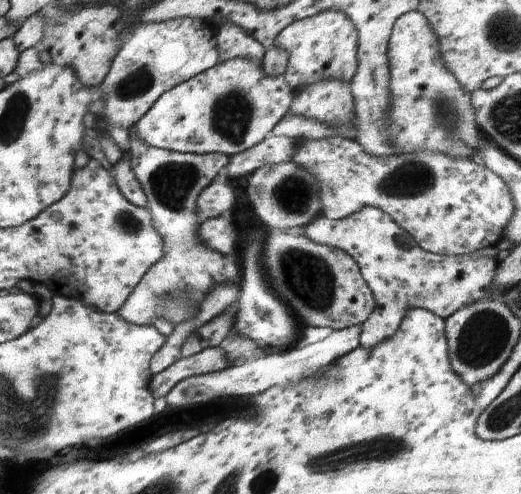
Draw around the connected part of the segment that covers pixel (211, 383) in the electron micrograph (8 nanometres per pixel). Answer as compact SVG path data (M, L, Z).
M356 324L341 330L334 330L325 339L303 348L290 347L284 350L283 353L279 351L270 352L264 358L248 360L241 364L230 364L224 367L222 371L188 377L180 381L165 396L166 401L168 405L178 408L201 406L207 405L209 402L222 401L226 397L254 396L263 393L274 385L282 384L284 381L295 383L310 377L314 372L318 372L320 368L324 369L324 367L357 348L362 328L363 324Z

